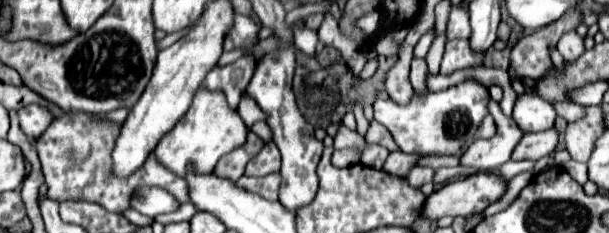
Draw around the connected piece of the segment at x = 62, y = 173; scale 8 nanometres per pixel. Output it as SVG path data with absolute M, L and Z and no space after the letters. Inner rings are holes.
M66 112L58 116L36 140L38 158L48 184L48 198L56 202L86 200L100 204L108 212L124 212L130 208L130 200L136 194L136 188L160 186L174 194L178 202L188 202L186 182L176 174L170 174L170 170L166 170L158 158L154 158L154 152L150 152L150 158L146 158L144 166L138 168L130 178L110 178L110 154L114 150L114 138L118 138L120 128L122 124L88 112Z

